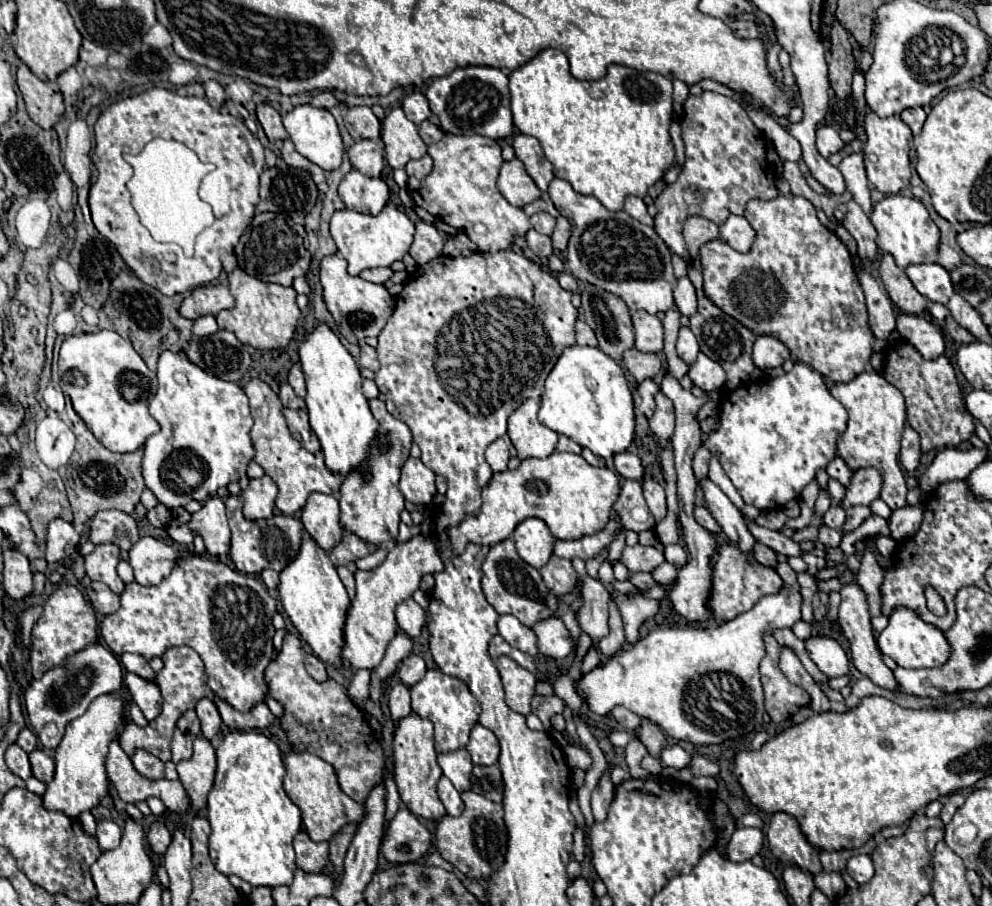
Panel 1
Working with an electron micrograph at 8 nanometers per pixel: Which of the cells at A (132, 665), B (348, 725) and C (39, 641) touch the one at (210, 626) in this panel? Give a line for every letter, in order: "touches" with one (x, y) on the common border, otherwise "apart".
A: touches (135, 653)
B: touches (263, 674)
C: touches (98, 628)

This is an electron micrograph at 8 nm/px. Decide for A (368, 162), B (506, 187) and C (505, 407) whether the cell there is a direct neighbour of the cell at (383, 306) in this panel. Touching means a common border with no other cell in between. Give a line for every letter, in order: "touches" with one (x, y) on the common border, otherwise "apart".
A: apart
B: apart
C: touches (389, 317)

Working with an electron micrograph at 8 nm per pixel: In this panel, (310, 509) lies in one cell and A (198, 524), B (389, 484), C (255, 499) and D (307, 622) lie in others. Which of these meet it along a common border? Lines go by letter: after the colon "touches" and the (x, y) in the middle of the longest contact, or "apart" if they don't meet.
A: apart
B: touches (339, 515)
C: apart
D: touches (316, 542)

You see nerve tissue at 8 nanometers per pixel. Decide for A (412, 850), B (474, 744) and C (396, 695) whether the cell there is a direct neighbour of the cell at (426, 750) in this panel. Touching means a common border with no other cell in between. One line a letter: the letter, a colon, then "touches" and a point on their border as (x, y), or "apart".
A: touches (414, 813)
B: apart
C: touches (404, 717)

